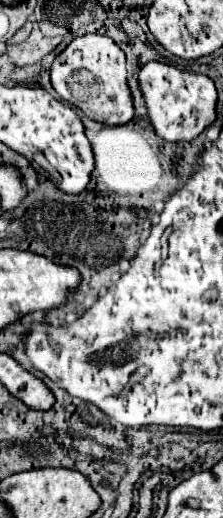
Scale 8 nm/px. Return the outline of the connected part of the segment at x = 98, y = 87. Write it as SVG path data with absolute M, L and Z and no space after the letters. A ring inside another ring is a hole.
M85 34L75 38L53 62L51 84L61 100L79 108L85 116L107 126L129 124L135 116L133 94L127 84L127 68L123 50L101 34Z

